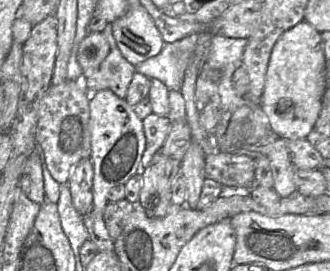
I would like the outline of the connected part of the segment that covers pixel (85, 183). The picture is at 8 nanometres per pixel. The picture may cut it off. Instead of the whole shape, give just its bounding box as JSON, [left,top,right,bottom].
[67,158,93,216]

